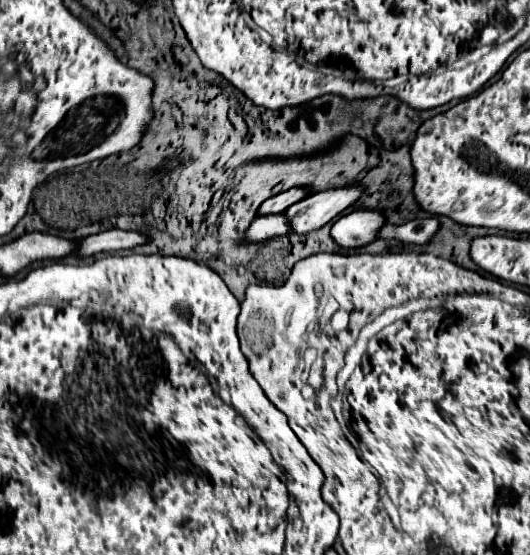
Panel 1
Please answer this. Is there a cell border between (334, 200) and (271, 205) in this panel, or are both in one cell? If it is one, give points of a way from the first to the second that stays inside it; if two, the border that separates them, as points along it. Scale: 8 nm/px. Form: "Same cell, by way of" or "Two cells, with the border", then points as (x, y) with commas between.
Two cells, with the border (284, 213), (288, 208), (290, 208), (291, 205), (294, 205), (295, 203), (298, 203), (299, 201), (306, 199), (310, 193)

